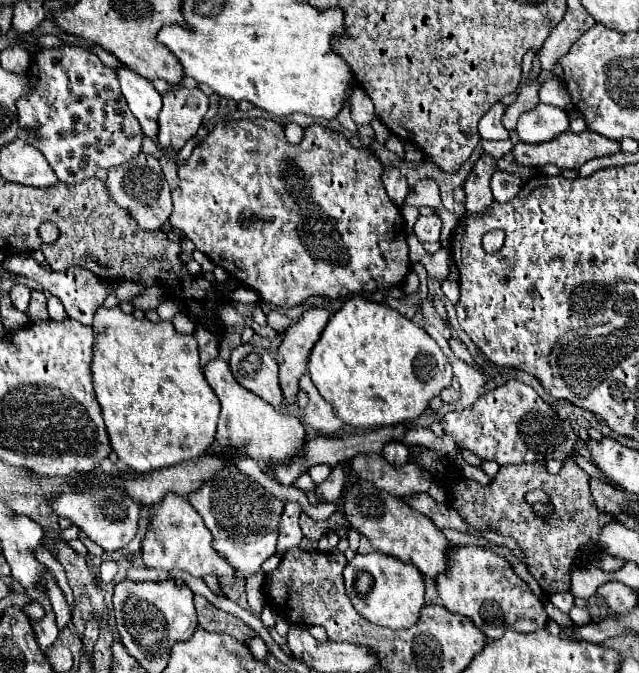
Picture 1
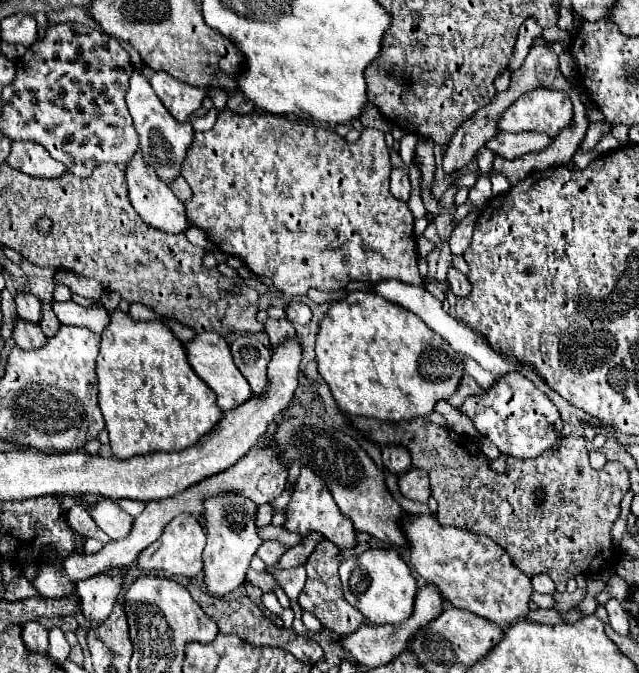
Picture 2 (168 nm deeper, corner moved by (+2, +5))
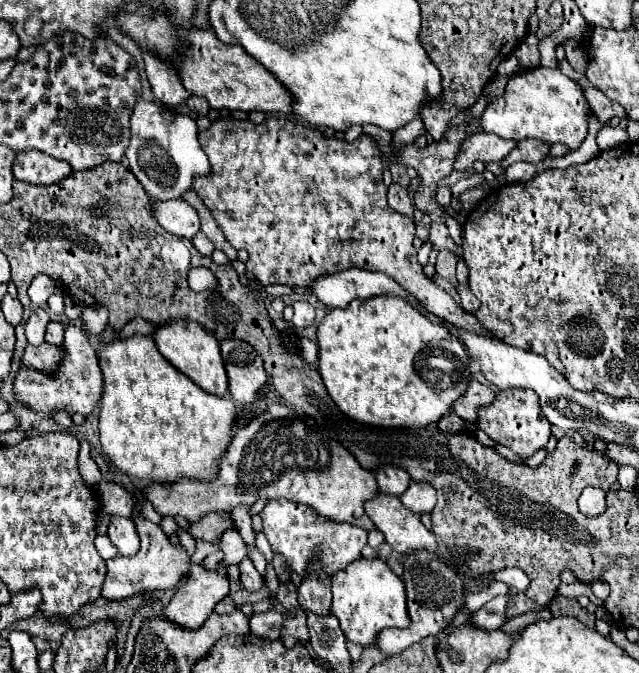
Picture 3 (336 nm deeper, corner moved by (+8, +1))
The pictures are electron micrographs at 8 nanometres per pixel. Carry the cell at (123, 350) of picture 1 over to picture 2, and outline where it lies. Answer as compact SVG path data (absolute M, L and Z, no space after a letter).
M119 308L109 312L109 324L105 326L103 334L101 334L101 352L97 356L97 378L99 378L99 406L103 412L103 418L107 422L107 432L109 432L109 440L111 440L111 450L115 454L115 458L119 460L129 460L133 456L139 454L149 454L149 452L173 452L173 450L185 450L193 444L199 442L201 436L205 436L209 430L213 430L213 426L221 420L221 410L217 408L215 402L215 392L195 374L195 370L189 366L187 360L187 352L185 352L185 344L171 332L171 328L167 328L167 324L163 324L161 320L153 320L153 322L137 322L129 316L129 312L121 312Z

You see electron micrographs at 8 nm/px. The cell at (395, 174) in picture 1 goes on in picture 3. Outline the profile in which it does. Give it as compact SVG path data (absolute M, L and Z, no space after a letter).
M391 184L389 190L387 190L387 204L395 210L395 212L401 212L403 216L407 218L413 218L413 202L407 194L407 190L399 184Z

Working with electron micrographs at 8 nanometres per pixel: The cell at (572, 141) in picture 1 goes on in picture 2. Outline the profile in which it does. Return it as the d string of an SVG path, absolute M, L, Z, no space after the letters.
M499 132L493 140L487 142L487 146L495 154L499 154L499 156L503 156L507 160L513 160L513 158L519 158L519 156L529 154L529 152L541 152L551 142L553 142L553 138L541 136L539 132L521 132L521 134Z

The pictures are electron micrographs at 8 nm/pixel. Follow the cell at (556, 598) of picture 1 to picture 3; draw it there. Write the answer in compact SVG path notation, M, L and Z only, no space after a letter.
M501 568L501 570L495 570L495 572L487 572L487 576L491 576L493 580L501 580L509 586L515 586L519 592L525 592L527 586L529 586L527 574L519 568Z

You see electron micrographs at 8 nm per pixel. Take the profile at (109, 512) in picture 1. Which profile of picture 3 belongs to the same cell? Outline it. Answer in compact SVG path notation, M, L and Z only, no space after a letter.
M113 516L107 536L111 538L111 542L115 544L115 548L119 550L121 556L133 556L139 550L139 536L135 530L135 524L131 522L131 518L121 518L121 516Z

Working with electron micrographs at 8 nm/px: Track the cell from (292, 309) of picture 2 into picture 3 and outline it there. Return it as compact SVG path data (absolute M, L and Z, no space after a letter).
M295 302L293 310L295 310L295 316L293 316L293 326L295 328L301 330L301 328L313 324L313 320L315 320L315 306L313 304L309 304L309 302Z

